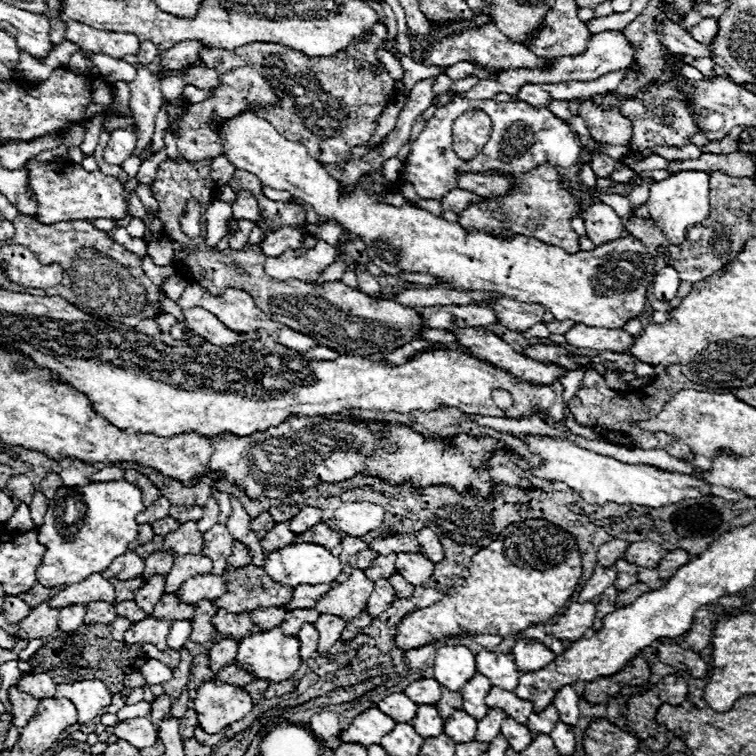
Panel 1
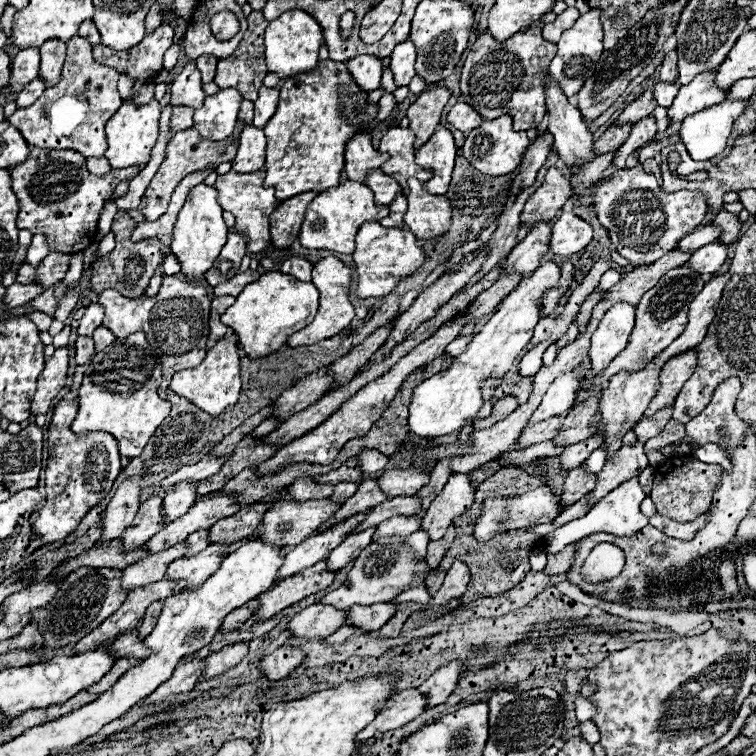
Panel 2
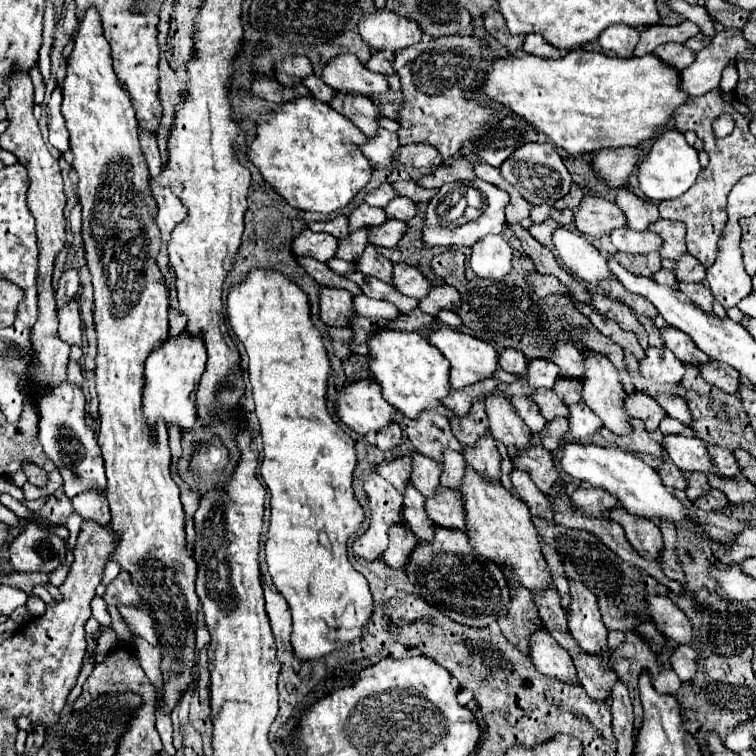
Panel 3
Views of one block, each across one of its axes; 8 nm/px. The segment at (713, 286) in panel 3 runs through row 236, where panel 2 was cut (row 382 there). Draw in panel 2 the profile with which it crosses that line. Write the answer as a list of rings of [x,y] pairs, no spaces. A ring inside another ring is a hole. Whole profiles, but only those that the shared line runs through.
[[[724,380],[712,394],[710,404],[700,416],[686,424],[688,438],[694,438],[696,444],[720,444],[724,450],[730,450],[740,444],[746,432],[746,422],[734,416],[734,402],[740,392],[740,380]]]

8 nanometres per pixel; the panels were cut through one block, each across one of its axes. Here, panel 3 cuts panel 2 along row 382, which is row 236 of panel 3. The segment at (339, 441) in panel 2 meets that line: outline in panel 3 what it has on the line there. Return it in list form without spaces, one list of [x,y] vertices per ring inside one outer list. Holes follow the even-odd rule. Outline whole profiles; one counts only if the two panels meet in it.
[[[386,220],[384,224],[370,226],[368,230],[370,230],[370,236],[368,236],[370,244],[390,248],[390,246],[398,244],[398,240],[404,236],[406,224],[402,220]]]

